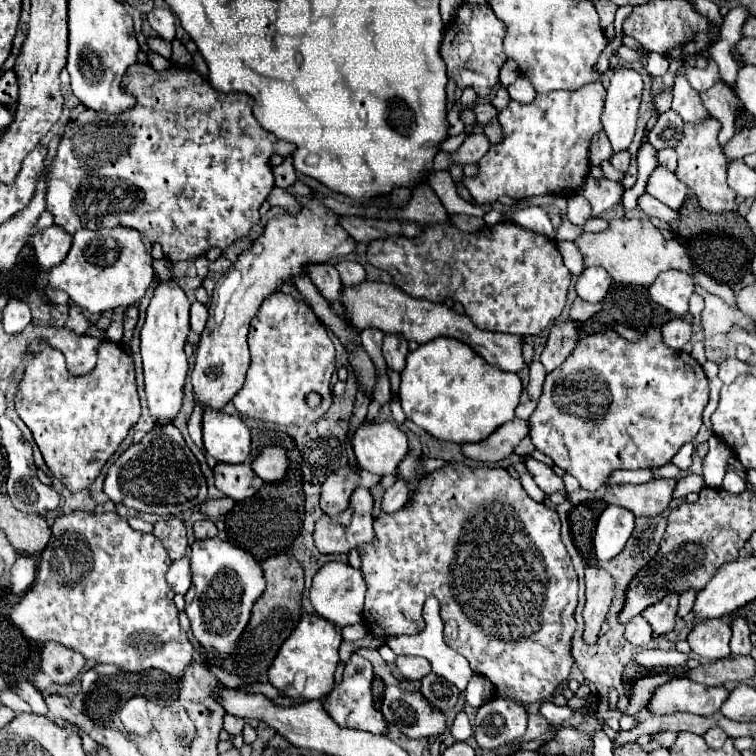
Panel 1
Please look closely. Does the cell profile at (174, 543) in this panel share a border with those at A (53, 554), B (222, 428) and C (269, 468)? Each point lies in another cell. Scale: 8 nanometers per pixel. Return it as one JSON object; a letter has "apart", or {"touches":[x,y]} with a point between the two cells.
{"A":{"touches":[162,545]},"B":"apart","C":"apart"}

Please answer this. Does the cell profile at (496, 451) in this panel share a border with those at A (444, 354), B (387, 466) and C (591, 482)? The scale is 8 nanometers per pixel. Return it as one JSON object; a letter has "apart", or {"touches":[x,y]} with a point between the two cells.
{"A":{"touches":[490,434]},"B":"apart","C":{"touches":[528,427]}}

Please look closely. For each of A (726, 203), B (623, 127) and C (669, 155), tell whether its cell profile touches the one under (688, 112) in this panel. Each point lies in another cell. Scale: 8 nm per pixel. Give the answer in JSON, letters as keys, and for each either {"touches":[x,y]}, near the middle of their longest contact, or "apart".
{"A":{"touches":[698,122]},"B":"apart","C":"apart"}

